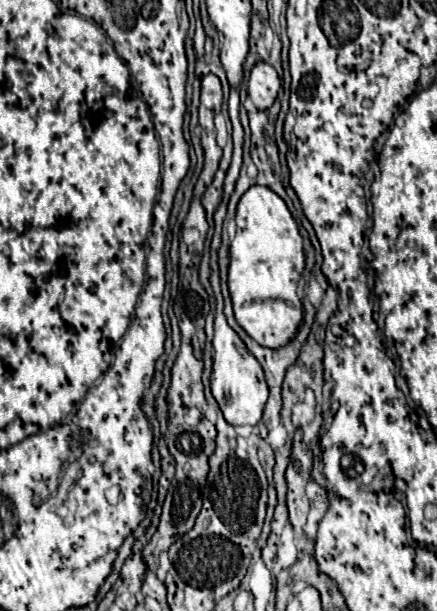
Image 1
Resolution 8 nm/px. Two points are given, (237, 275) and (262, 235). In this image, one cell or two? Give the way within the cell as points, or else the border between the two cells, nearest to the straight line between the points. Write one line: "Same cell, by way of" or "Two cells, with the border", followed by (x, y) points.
Same cell, by way of (250, 257)

